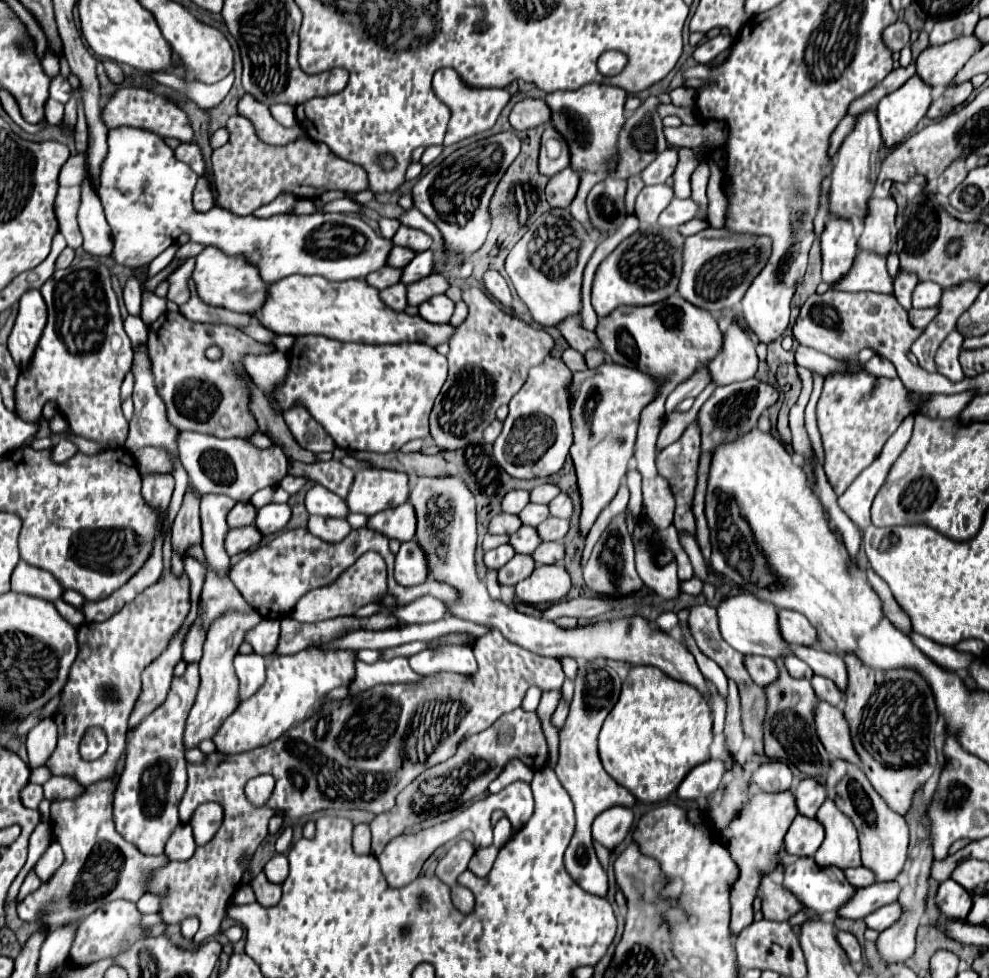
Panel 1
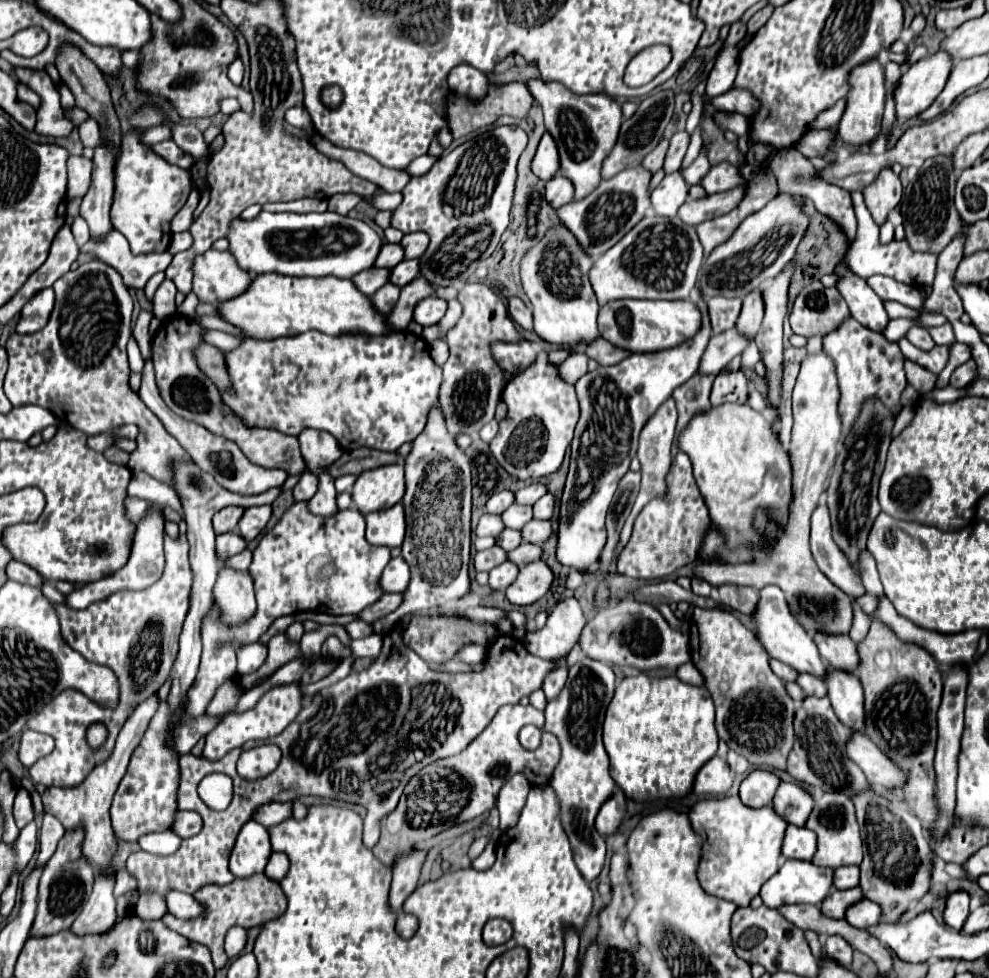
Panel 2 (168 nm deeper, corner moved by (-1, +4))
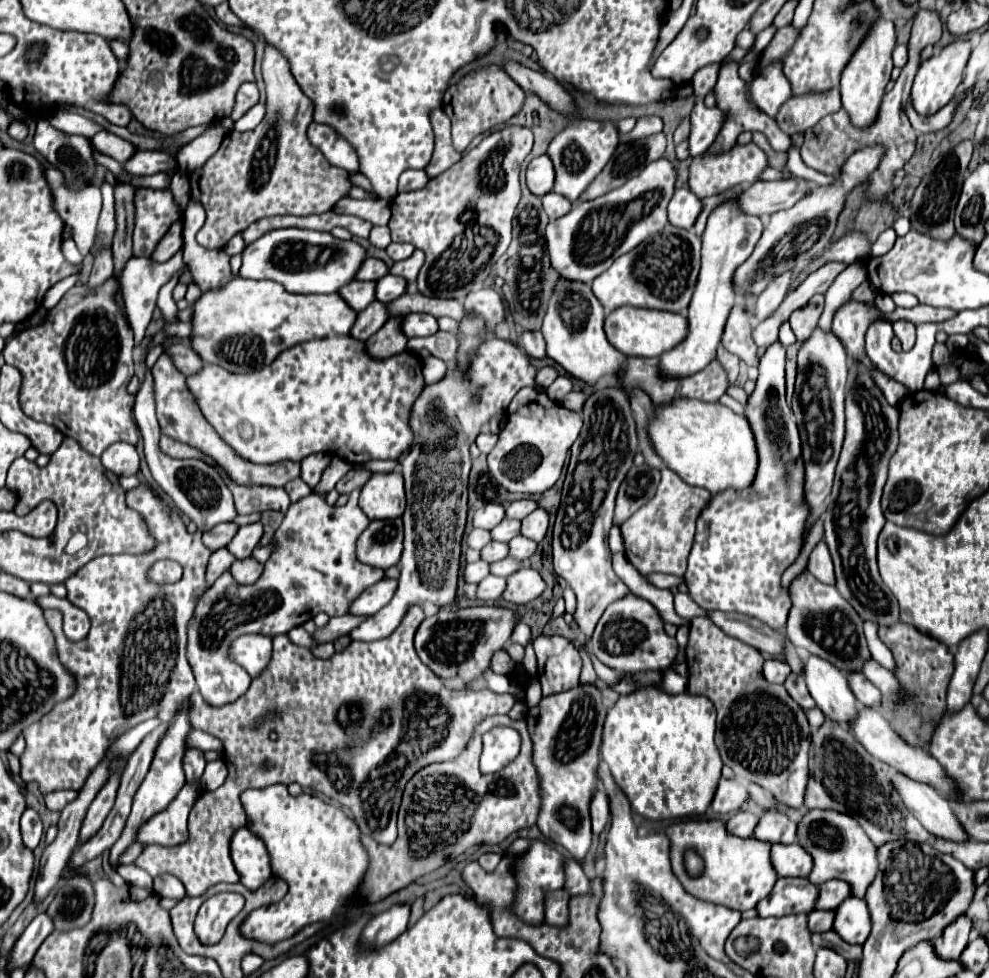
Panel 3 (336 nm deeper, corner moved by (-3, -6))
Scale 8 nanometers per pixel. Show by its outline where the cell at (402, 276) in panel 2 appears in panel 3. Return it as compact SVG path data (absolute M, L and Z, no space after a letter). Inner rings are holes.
M384 275L378 283L376 283L376 299L382 303L390 303L396 297L400 297L406 291L406 281L402 277L396 275Z

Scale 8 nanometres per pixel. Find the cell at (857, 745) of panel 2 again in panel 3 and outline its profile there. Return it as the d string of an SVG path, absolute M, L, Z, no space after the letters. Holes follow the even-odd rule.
M900 773L892 775L894 793L900 795L904 807L936 837L962 843L968 841L968 833L962 827L960 819L954 815L946 797L934 791L928 785L912 781Z

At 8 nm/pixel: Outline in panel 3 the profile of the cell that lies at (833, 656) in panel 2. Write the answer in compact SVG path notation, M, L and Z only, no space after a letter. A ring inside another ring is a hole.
M852 673L848 681L852 693L864 707L878 707L882 703L882 693L878 693L878 689L870 681L866 681L864 673Z

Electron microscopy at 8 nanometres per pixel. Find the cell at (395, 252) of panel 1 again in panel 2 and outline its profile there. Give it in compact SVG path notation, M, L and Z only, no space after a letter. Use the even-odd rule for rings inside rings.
M384 243L384 247L382 247L382 251L380 251L380 255L378 255L378 259L376 259L374 265L376 267L388 267L388 269L392 269L402 259L404 259L404 249L402 249L400 243Z

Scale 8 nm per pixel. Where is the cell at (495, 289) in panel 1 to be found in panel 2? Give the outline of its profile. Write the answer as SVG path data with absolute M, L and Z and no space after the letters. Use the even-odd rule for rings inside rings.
M508 297L508 311L512 315L512 319L524 327L524 329L532 329L532 311L524 305L522 299L518 297Z

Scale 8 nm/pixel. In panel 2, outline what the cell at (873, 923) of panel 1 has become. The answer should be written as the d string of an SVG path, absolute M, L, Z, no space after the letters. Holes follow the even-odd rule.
M864 899L862 903L856 903L854 907L848 909L846 921L858 929L878 925L880 923L880 907L876 907L876 903L872 903L870 899Z

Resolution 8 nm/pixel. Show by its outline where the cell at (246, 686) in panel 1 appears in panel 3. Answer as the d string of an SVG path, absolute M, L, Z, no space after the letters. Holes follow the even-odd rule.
M242 635L232 643L230 655L250 673L250 677L256 677L272 657L272 639L266 635Z

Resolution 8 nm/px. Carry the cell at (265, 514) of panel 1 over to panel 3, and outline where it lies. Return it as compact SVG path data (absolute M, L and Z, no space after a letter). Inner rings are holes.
M260 523L244 525L244 527L238 529L236 537L230 541L230 545L228 545L226 549L228 549L236 559L244 559L244 557L248 557L248 555L254 551L254 547L258 545L260 537L262 537L262 525L260 525Z

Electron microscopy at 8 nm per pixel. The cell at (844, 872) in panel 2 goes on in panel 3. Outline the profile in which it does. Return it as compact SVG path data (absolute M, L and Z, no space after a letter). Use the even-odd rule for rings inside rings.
M836 879L826 881L818 885L818 905L814 909L834 911L848 897L850 897L850 885L846 885L844 881L836 881Z

